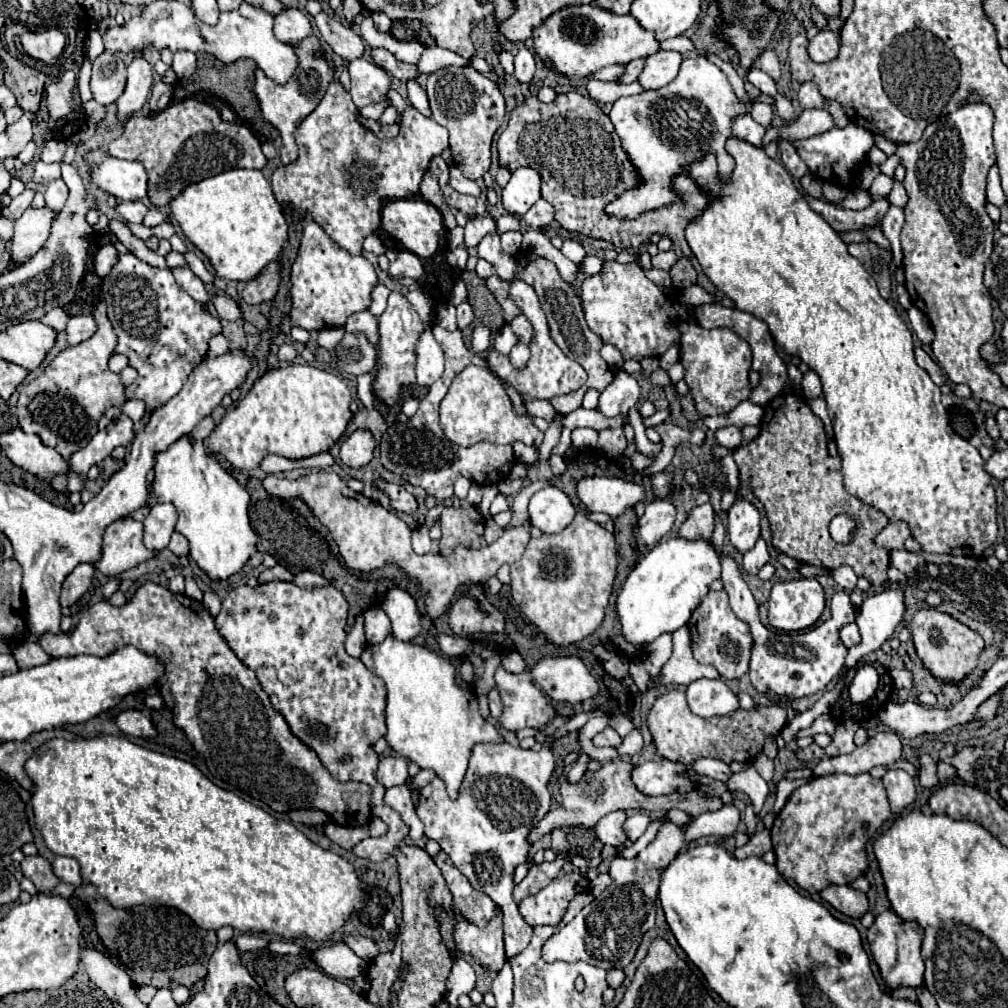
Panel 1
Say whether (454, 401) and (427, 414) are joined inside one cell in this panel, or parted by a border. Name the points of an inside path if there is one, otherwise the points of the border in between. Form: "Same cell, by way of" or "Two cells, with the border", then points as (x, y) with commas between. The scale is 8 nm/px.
Two cells, with the border (470, 365), (454, 377), (446, 396), (442, 399), (439, 406), (440, 427), (444, 435), (452, 443), (456, 443), (456, 445)

